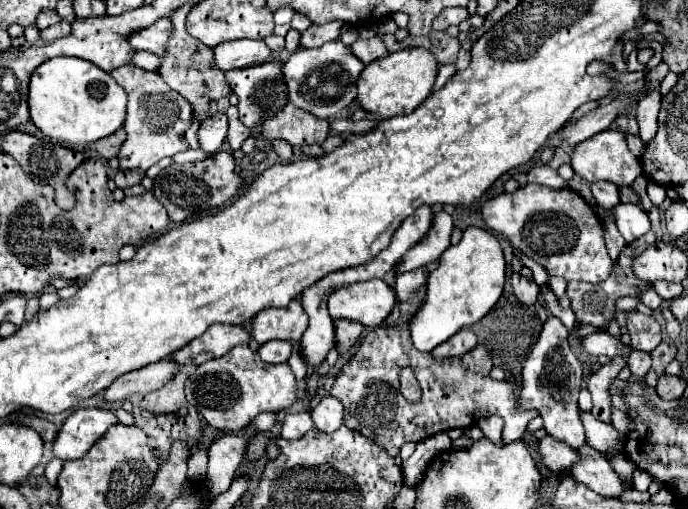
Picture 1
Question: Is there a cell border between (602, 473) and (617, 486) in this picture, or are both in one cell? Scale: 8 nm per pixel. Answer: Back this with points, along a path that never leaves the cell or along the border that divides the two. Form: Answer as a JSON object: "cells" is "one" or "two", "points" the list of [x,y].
{"cells":"one","points":[[610,480]]}

